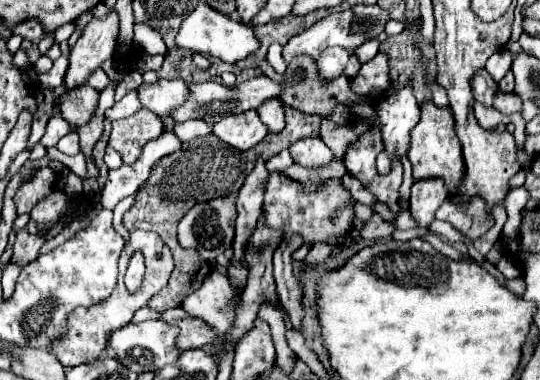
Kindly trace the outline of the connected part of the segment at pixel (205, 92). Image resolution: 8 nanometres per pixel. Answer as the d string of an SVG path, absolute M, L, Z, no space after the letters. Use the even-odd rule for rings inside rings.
M258 76L258 78L252 78L252 80L246 80L238 86L224 86L224 84L218 84L218 82L204 82L204 84L188 84L188 96L186 100L182 102L182 106L176 106L172 112L170 112L170 118L174 122L186 122L186 120L194 120L194 118L200 118L200 120L210 120L212 122L218 122L222 116L226 114L238 114L238 112L244 112L244 110L252 110L256 106L260 106L260 102L264 102L264 98L272 98L272 94L280 96L284 84L280 82L274 82L270 80L268 76Z

